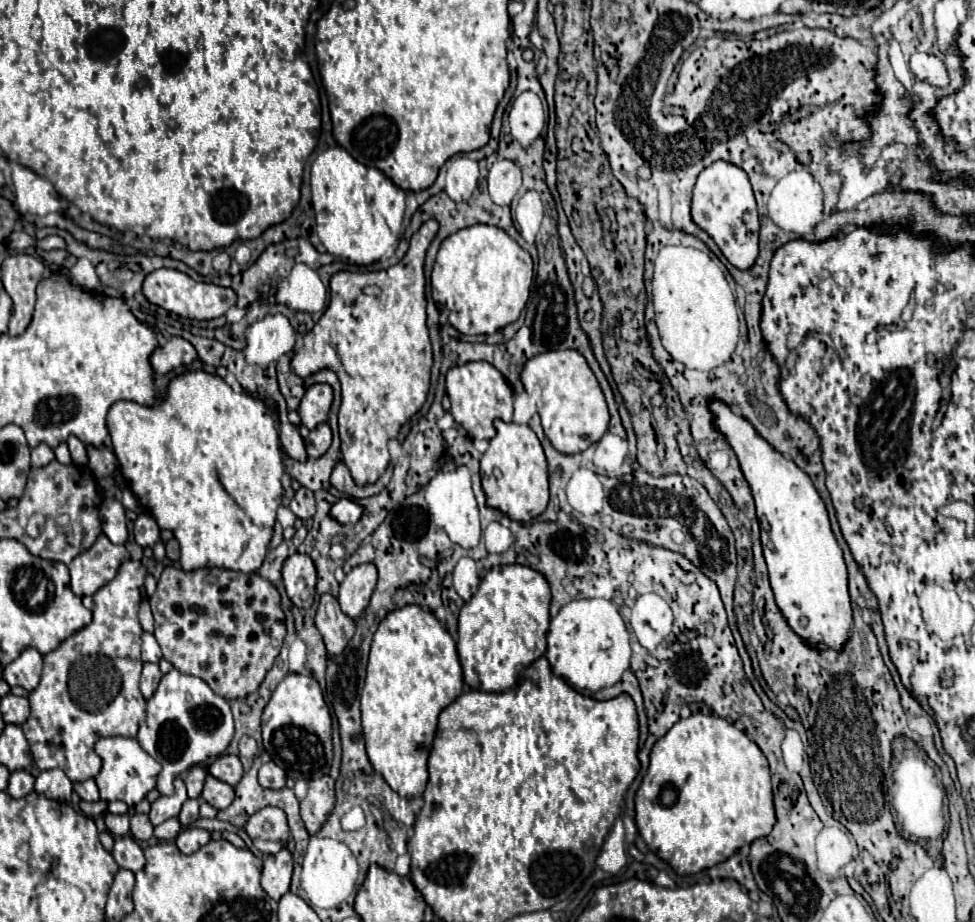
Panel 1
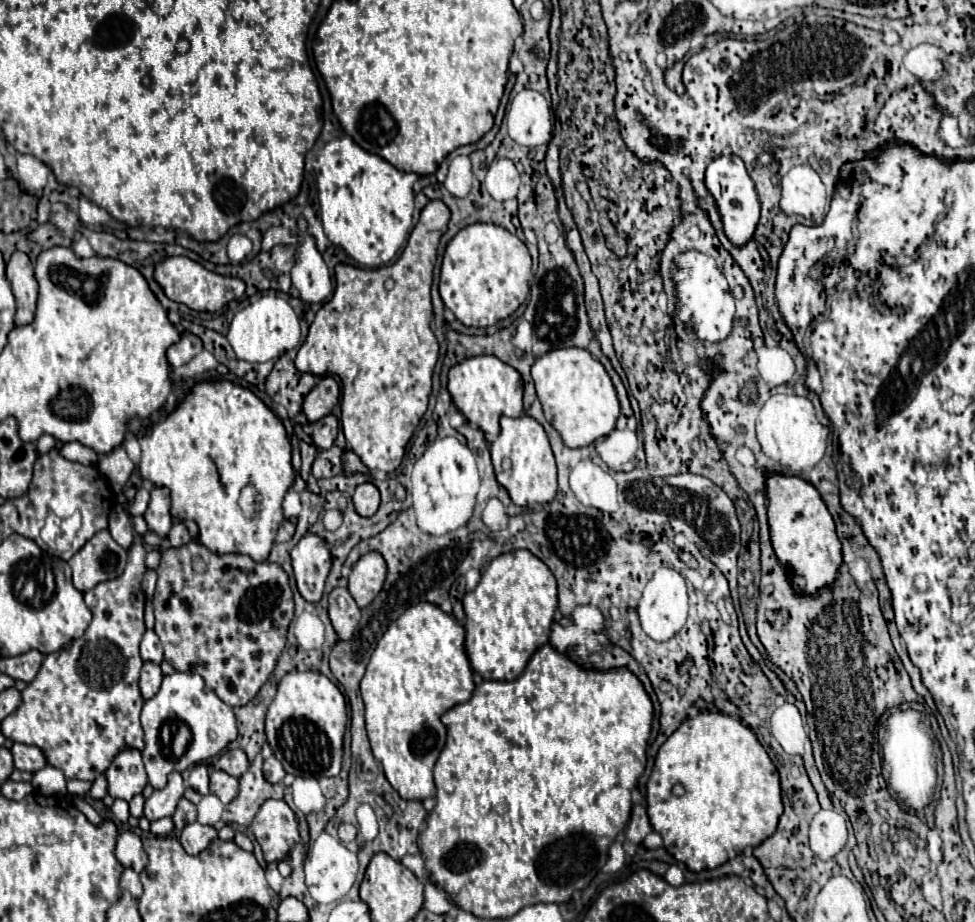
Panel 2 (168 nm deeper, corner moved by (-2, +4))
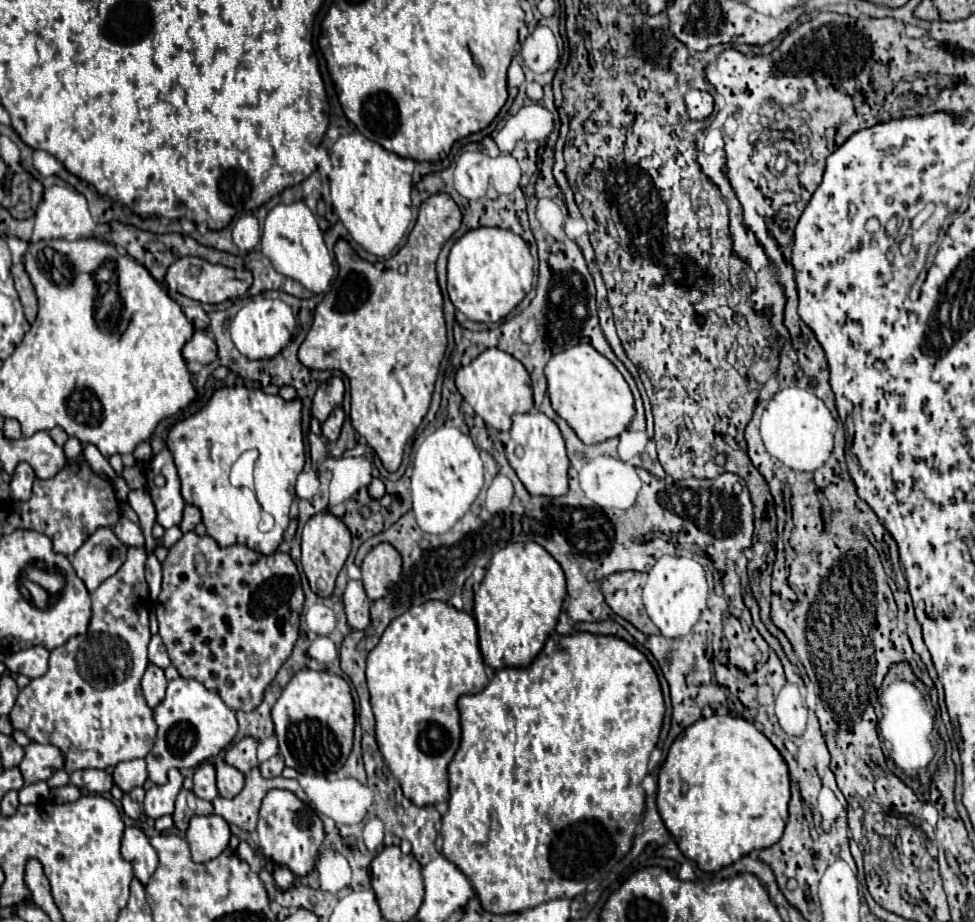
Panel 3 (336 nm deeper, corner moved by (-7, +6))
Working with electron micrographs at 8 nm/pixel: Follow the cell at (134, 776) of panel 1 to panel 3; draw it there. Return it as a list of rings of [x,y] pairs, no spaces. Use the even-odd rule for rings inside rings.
[[[145,759],[123,761],[113,769],[113,781],[123,789],[123,793],[129,793],[133,787],[141,787],[145,779],[147,779]]]

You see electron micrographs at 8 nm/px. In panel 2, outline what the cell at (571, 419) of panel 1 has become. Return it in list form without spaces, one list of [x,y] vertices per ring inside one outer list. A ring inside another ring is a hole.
[[[564,347],[548,351],[534,361],[532,379],[546,421],[560,433],[566,447],[586,447],[614,429],[616,419],[620,417],[616,389],[602,363],[594,359],[586,349]]]

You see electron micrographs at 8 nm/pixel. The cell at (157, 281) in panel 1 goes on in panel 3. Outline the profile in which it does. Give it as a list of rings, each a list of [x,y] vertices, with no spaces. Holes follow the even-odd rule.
[[[181,257],[175,261],[165,275],[169,289],[201,303],[221,303],[231,297],[243,297],[253,283],[253,275],[247,269],[231,269],[225,265],[213,265],[201,257]]]

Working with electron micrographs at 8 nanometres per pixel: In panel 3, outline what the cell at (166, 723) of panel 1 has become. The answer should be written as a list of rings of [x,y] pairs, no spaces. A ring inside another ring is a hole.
[[[177,677],[169,681],[165,699],[153,709],[155,723],[159,727],[157,739],[149,755],[145,757],[149,779],[157,785],[167,781],[167,771],[171,767],[185,769],[197,767],[209,757],[219,755],[237,733],[235,711],[229,709],[215,691],[209,691],[203,683],[195,679]]]

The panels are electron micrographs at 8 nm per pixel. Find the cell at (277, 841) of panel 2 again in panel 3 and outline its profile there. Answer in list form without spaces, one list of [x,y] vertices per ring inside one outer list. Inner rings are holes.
[[[271,789],[263,797],[259,809],[257,835],[263,855],[275,865],[287,865],[297,877],[305,877],[313,871],[319,855],[319,847],[325,839],[323,823],[317,817],[317,813],[287,789]]]

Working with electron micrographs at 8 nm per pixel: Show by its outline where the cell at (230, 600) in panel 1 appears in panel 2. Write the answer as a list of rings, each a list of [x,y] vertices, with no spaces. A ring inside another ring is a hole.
[[[190,541],[186,547],[178,547],[178,549],[166,549],[162,553],[160,559],[160,567],[156,569],[158,573],[158,583],[156,583],[156,591],[154,591],[154,615],[156,615],[156,635],[160,637],[160,643],[164,647],[164,659],[176,669],[176,671],[190,671],[190,673],[198,673],[204,677],[208,687],[214,687],[216,695],[228,703],[228,705],[246,705],[250,699],[254,699],[254,695],[260,691],[260,687],[268,681],[268,677],[274,671],[274,665],[286,645],[286,631],[288,625],[294,617],[294,601],[292,601],[292,589],[288,583],[288,575],[282,571],[282,567],[278,567],[276,563],[256,563],[254,559],[250,559],[248,555],[216,555],[210,549],[198,545],[196,541]]]

